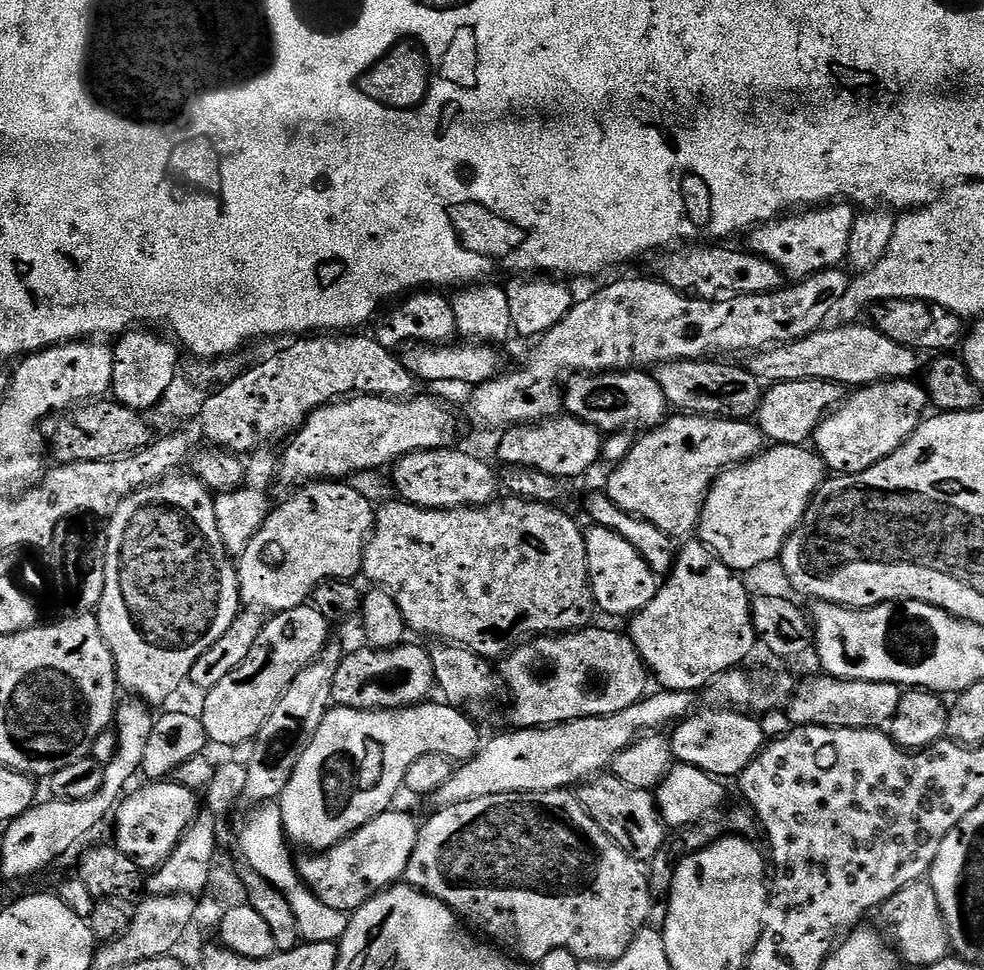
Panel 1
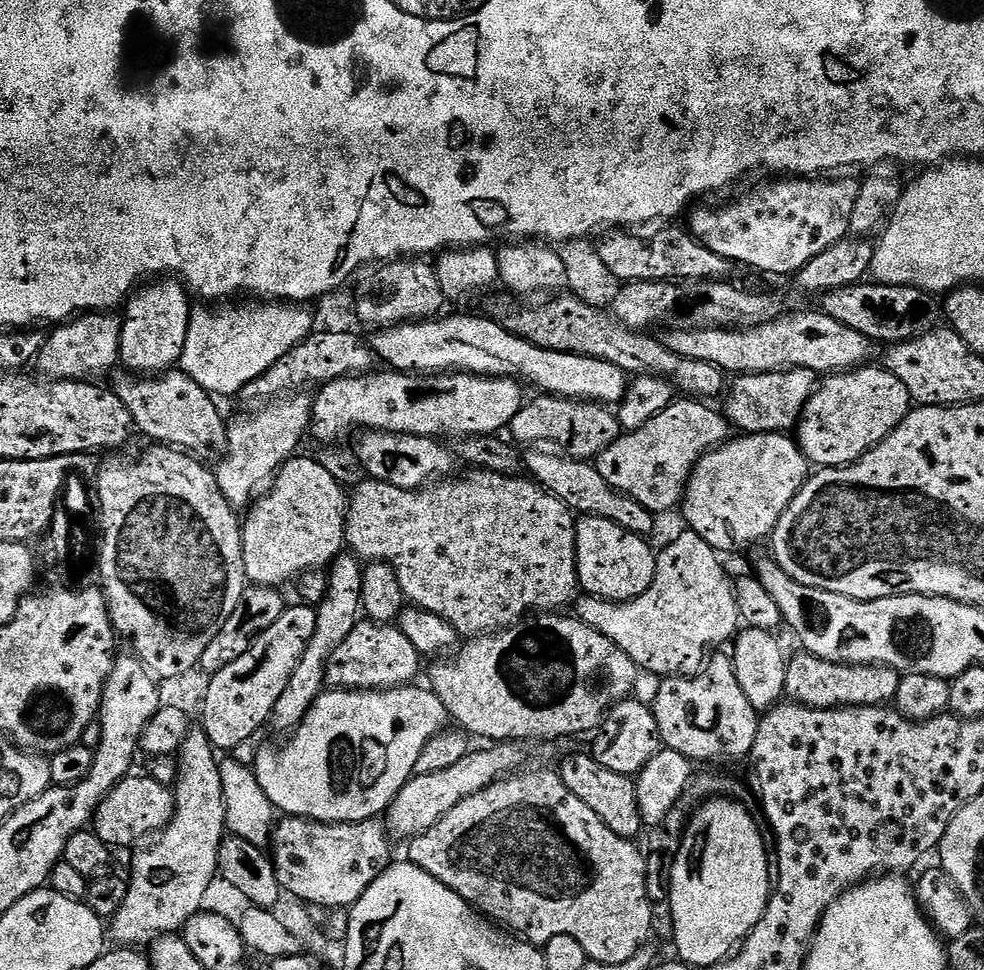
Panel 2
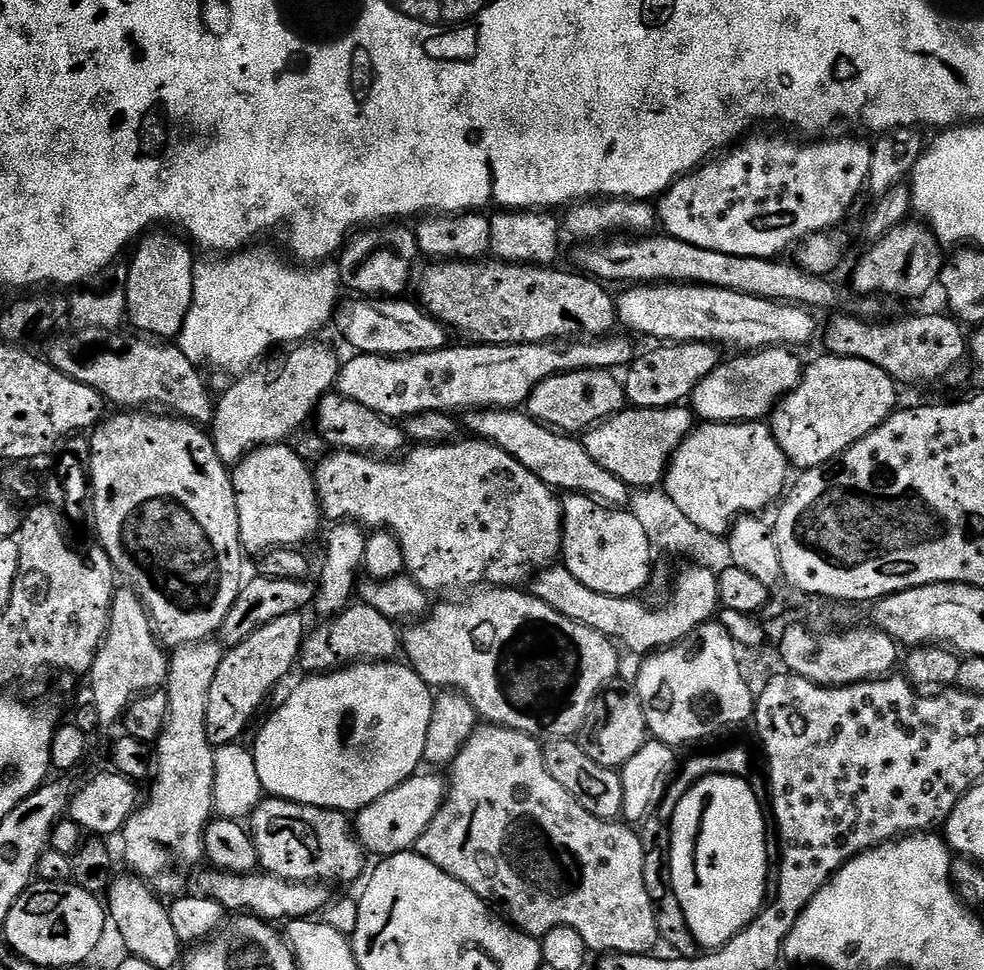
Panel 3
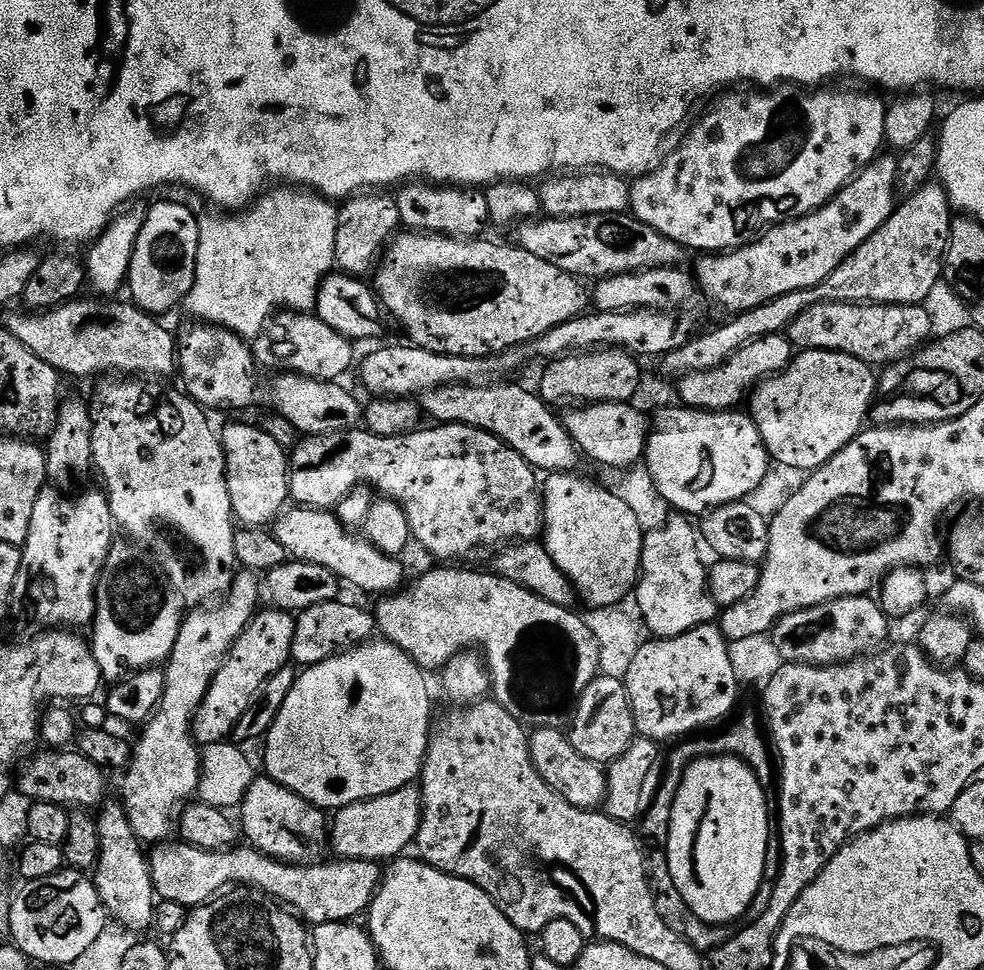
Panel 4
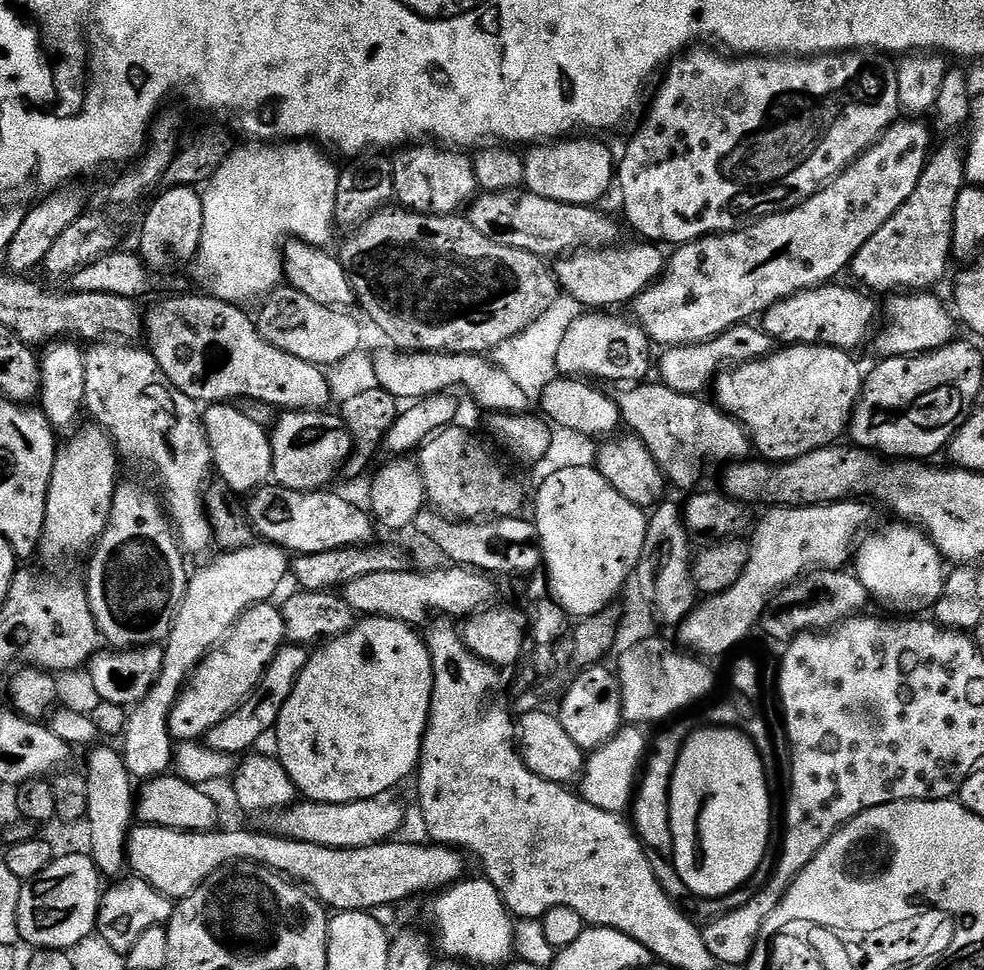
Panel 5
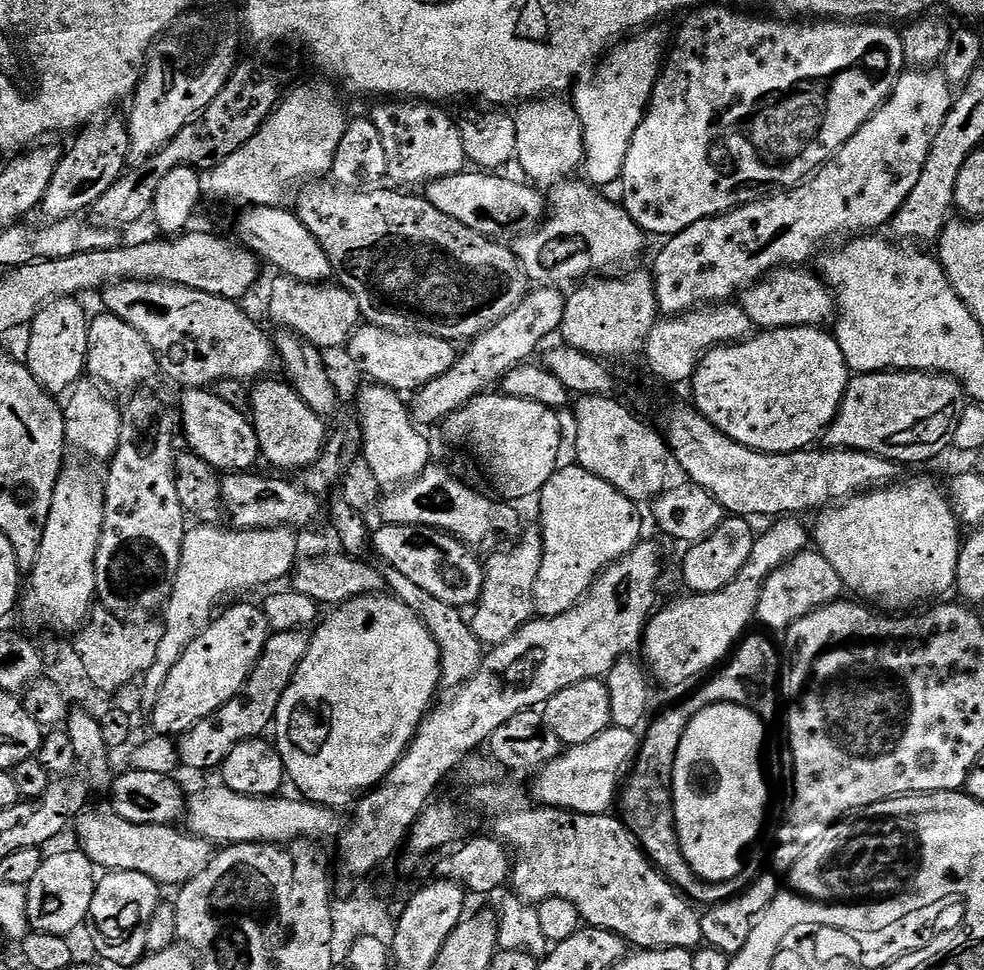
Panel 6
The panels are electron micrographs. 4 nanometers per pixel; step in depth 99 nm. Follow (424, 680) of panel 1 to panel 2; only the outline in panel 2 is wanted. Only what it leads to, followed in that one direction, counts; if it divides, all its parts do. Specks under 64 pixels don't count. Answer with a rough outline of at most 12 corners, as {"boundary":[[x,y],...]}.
{"boundary":[[361,619],[325,664],[332,690],[413,683],[398,626]]}

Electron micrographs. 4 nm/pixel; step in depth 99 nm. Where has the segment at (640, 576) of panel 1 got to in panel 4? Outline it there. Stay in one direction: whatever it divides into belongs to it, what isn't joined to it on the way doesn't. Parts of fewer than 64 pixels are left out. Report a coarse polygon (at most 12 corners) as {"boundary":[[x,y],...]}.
{"boundary":[[575,471],[543,481],[542,543],[589,609],[633,595],[646,529]]}

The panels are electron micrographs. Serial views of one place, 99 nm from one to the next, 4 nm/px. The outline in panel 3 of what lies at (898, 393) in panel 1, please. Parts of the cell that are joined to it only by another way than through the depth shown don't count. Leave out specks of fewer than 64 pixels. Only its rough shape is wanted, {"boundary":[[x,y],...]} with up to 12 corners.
{"boundary":[[824,354],[773,408],[789,465],[828,464],[897,411],[897,381]]}

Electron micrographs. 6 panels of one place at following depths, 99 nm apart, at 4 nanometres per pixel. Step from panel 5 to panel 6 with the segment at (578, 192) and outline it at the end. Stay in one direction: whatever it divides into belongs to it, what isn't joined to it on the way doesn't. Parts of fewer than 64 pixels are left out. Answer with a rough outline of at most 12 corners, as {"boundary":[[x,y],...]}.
{"boundary":[[564,98],[515,109],[515,163],[533,185],[583,169],[584,131]]}

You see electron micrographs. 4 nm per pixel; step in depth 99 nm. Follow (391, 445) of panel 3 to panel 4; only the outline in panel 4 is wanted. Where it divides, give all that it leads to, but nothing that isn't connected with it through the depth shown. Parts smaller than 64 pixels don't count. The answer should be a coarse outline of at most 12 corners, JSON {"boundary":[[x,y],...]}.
{"boundary":[[287,374],[268,400],[304,436],[361,427],[343,383]]}

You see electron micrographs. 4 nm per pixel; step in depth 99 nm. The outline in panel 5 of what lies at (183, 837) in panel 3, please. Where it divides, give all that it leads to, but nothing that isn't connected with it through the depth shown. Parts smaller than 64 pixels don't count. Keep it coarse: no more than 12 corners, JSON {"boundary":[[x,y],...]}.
{"boundary":[[255,542],[191,573],[162,674],[127,713],[122,755],[147,782],[173,767],[170,710],[289,553]]}

